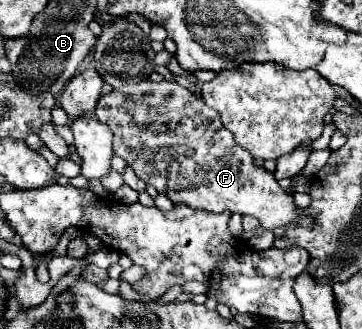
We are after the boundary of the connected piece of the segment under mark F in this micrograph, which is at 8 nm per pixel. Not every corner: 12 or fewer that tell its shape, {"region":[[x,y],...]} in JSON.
{"region":[[122,84],[96,118],[174,204],[302,224],[196,92]]}

